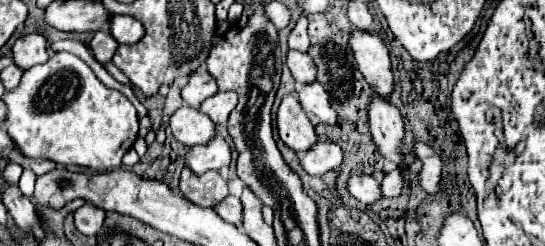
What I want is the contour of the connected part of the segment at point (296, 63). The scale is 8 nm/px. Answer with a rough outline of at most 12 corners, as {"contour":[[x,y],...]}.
{"contour":[[289,51],[287,67],[301,85],[317,79],[317,67],[307,53]]}

